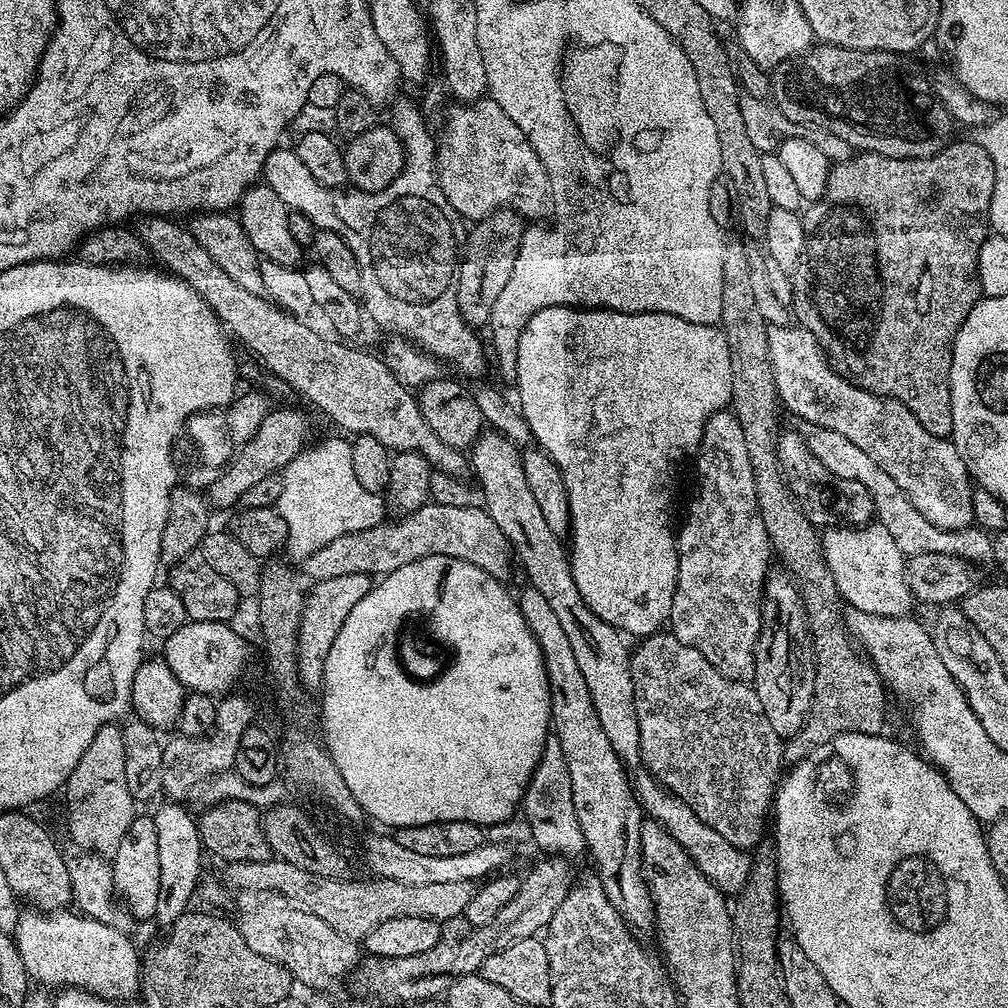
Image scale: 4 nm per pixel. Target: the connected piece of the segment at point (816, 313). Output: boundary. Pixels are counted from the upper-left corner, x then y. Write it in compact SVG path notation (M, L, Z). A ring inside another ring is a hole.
M971 139L960 140L957 144L941 147L940 151L921 154L918 158L903 160L902 158L886 158L877 152L860 152L853 154L848 160L833 163L828 169L828 185L822 198L811 201L803 209L804 221L804 259L794 273L792 280L791 315L795 323L805 328L816 339L824 359L832 365L832 369L840 377L854 386L896 400L914 414L914 418L930 434L952 435L952 391L950 390L950 374L952 373L952 344L960 327L966 322L970 310L982 299L980 279L978 278L978 254L985 240L990 235L988 207L994 194L994 164L983 144Z

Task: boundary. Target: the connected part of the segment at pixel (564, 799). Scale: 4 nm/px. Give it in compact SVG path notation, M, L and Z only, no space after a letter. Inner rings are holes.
M550 734L544 743L538 766L535 767L520 806L523 819L531 828L531 841L546 851L543 853L573 858L572 856L585 851L584 831L578 824L577 812L574 810L573 791L570 790L565 755L562 754L561 743L555 734Z

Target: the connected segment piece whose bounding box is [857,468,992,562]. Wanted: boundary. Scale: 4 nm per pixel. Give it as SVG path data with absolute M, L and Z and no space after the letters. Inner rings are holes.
M880 468L876 472L864 472L864 476L859 476L857 482L874 509L875 519L888 531L890 538L894 538L905 557L918 554L948 554L961 557L968 562L974 562L979 556L991 557L992 541L987 531L976 526L959 528L953 532L935 528L930 522L926 522L926 518L922 518L922 514L918 514L918 510L914 510L910 500L900 493L894 478L890 478L886 470Z

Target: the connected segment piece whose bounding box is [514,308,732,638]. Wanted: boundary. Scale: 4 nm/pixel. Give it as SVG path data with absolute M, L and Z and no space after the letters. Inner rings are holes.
M543 308L530 317L522 330L514 371L514 385L521 396L520 410L532 431L533 441L558 465L564 479L572 540L570 563L578 594L598 619L629 637L643 638L661 631L672 615L678 574L674 524L672 528L672 475L676 472L676 463L683 456L691 457L700 445L708 417L727 409L732 398L730 350L723 331L711 324L691 324L665 312ZM552 344L560 344L554 346L554 350L568 352L568 378L570 370L580 370L576 362L594 362L592 378L600 380L598 366L606 362L604 390L594 390L596 382L592 382L586 384L592 386L590 390L578 392L572 384L566 386L566 376L562 376L556 398L560 398L560 410L568 414L566 418L540 418L540 352Z

